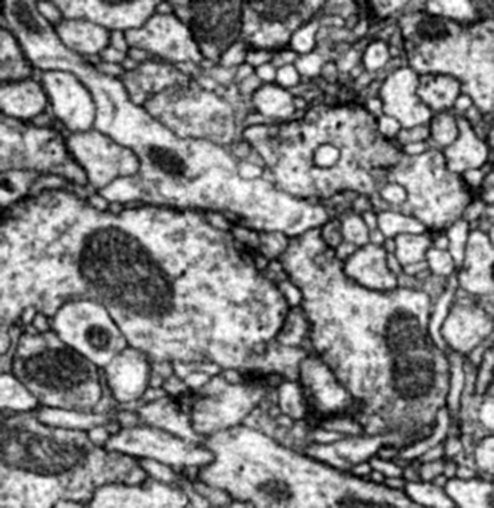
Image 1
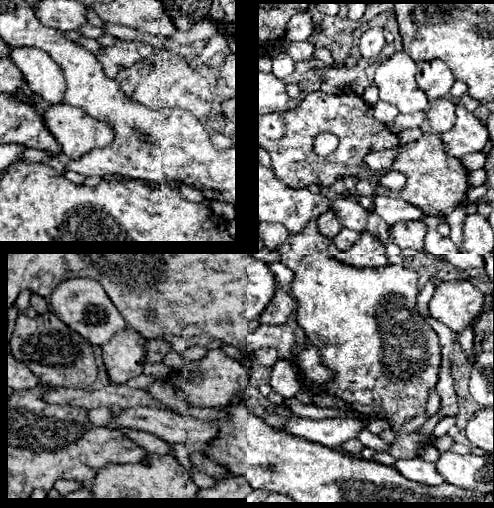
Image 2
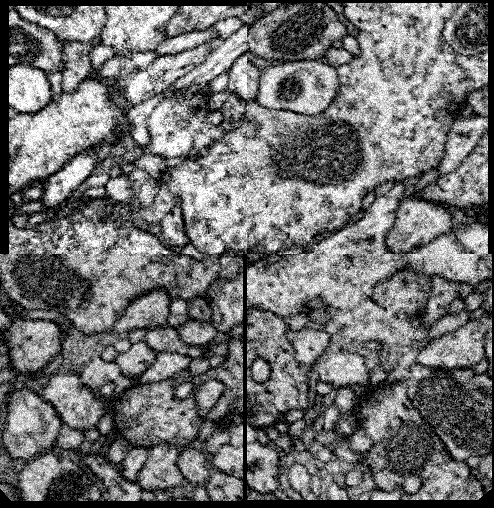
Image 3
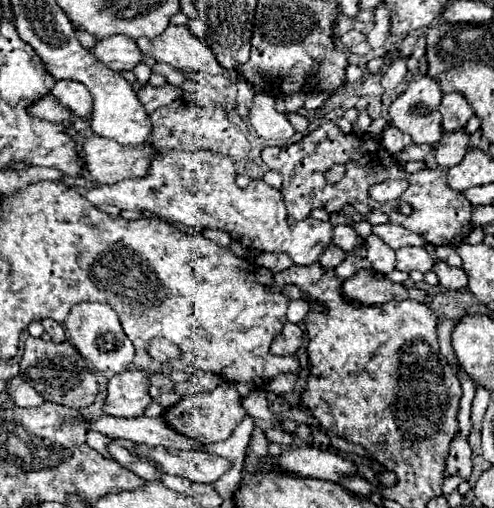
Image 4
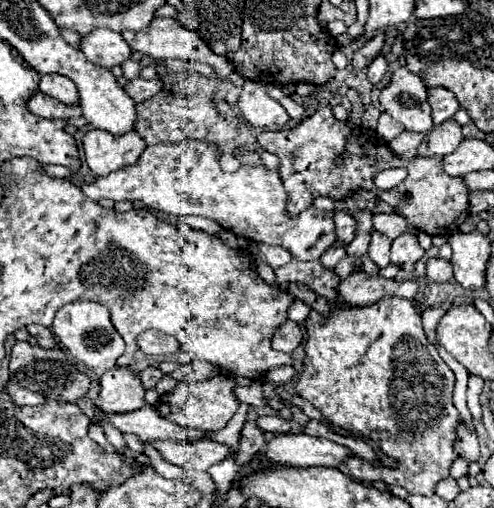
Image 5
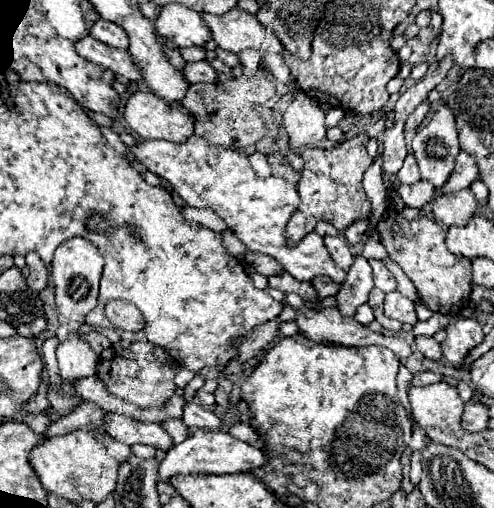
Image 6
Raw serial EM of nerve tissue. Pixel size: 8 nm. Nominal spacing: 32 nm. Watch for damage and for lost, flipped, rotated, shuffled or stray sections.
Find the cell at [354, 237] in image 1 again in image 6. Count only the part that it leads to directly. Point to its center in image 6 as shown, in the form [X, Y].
[338, 247]

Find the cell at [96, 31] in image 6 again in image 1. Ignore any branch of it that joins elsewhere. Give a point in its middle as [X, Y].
[73, 105]

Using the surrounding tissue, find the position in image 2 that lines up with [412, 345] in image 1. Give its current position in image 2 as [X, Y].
[401, 321]

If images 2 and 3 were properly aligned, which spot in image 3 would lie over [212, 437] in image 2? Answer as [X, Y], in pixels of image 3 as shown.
[130, 91]

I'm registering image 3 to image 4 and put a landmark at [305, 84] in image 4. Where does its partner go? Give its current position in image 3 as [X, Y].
[351, 420]

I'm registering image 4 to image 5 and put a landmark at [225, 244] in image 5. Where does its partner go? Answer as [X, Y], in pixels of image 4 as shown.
[232, 256]

